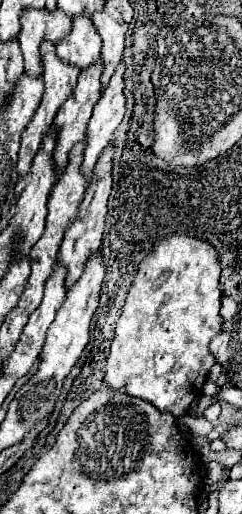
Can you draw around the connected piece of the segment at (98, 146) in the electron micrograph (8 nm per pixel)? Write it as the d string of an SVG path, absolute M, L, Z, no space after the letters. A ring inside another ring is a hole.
M120 63L116 67L116 71L110 79L110 85L102 93L100 101L96 103L92 119L88 123L88 143L86 143L84 161L82 161L82 167L80 167L80 171L82 171L82 175L88 183L94 177L94 167L98 163L98 157L110 145L112 133L120 125L124 111L126 111L122 75L124 75L124 63Z

